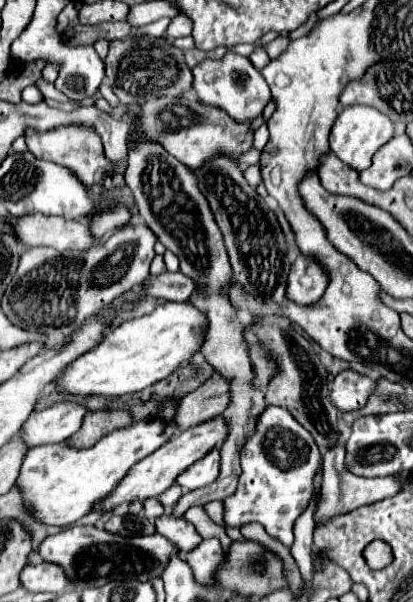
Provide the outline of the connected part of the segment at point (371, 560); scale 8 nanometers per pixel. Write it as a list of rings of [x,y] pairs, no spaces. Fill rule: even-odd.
[[[373,541],[363,549],[363,559],[371,569],[383,569],[393,561],[391,547],[385,541]]]

